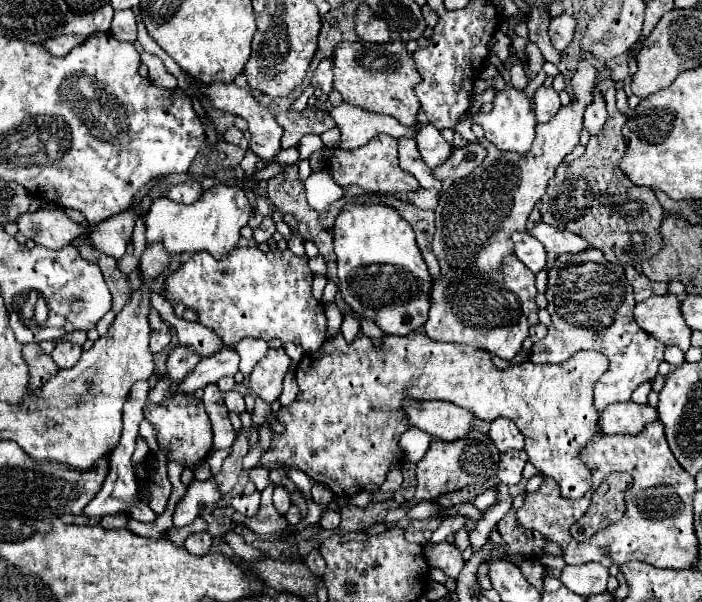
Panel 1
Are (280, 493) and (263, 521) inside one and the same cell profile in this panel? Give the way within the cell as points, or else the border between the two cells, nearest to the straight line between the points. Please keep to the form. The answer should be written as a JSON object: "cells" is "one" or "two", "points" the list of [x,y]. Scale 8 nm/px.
{"cells":"two","points":[[275,487],[274,495],[272,496],[274,508],[276,508],[277,513],[280,513],[284,516]]}

